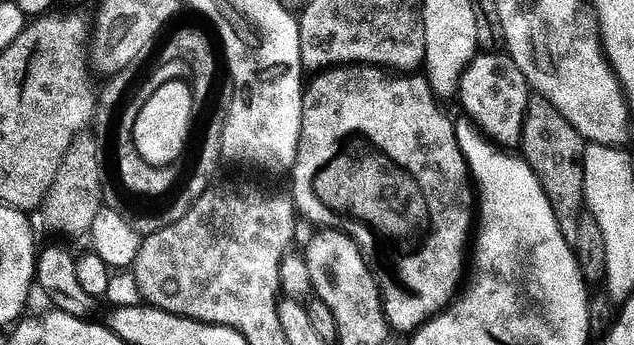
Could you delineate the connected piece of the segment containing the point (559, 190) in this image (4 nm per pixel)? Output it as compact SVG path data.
M539 94L532 95L523 127L521 155L533 170L533 174L537 174L537 178L553 206L553 214L561 226L561 234L565 238L565 242L569 242L573 246L577 242L579 218L585 211L583 155L586 148L587 144L583 137L561 116L561 110L554 99L546 100Z

